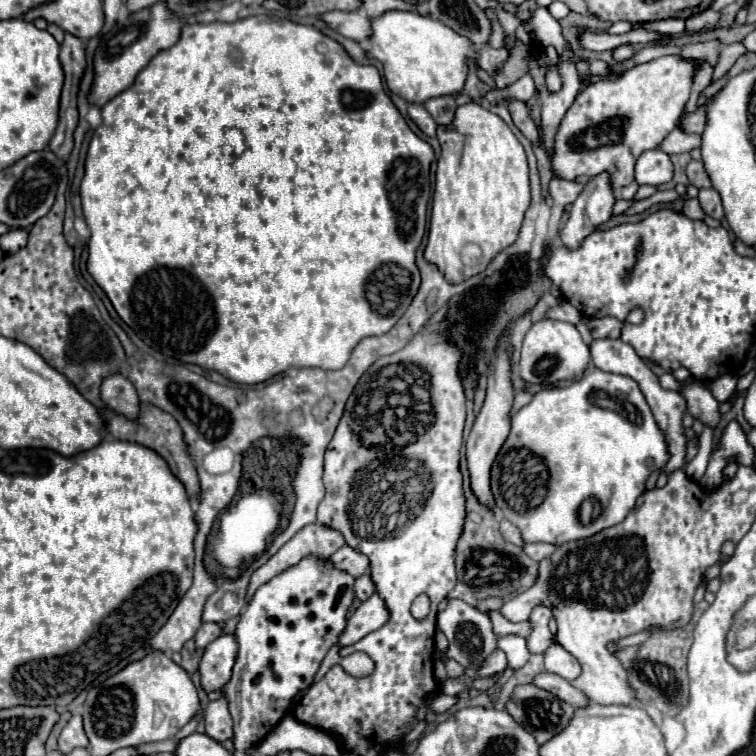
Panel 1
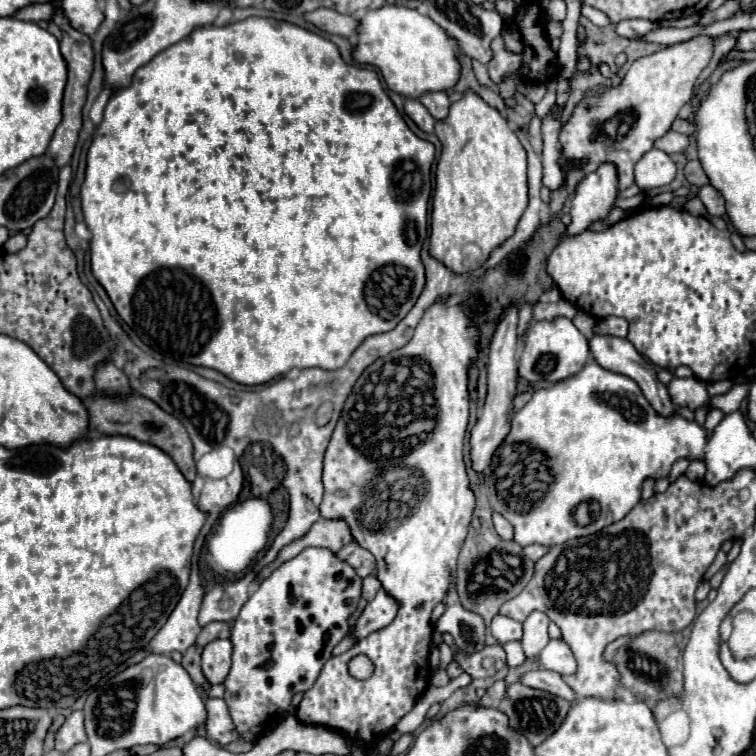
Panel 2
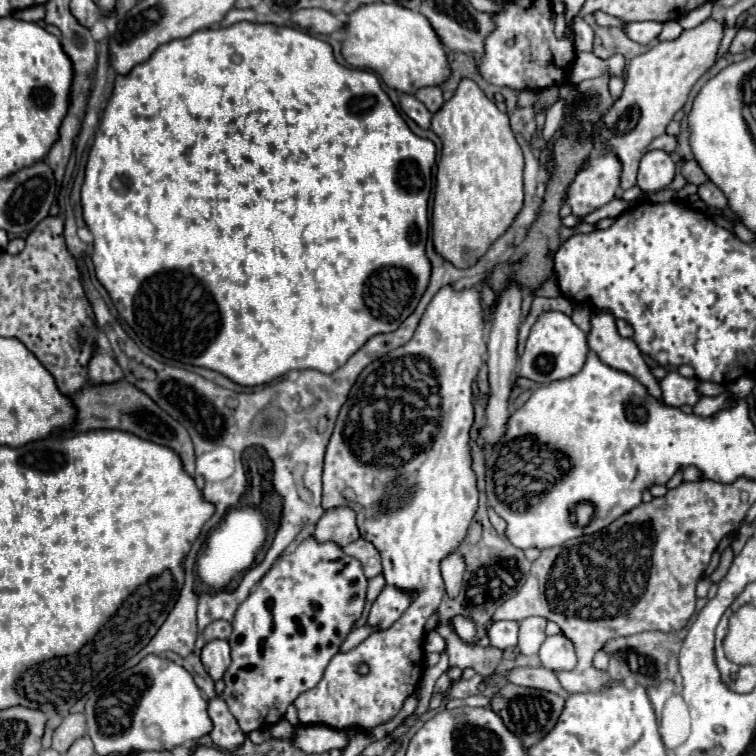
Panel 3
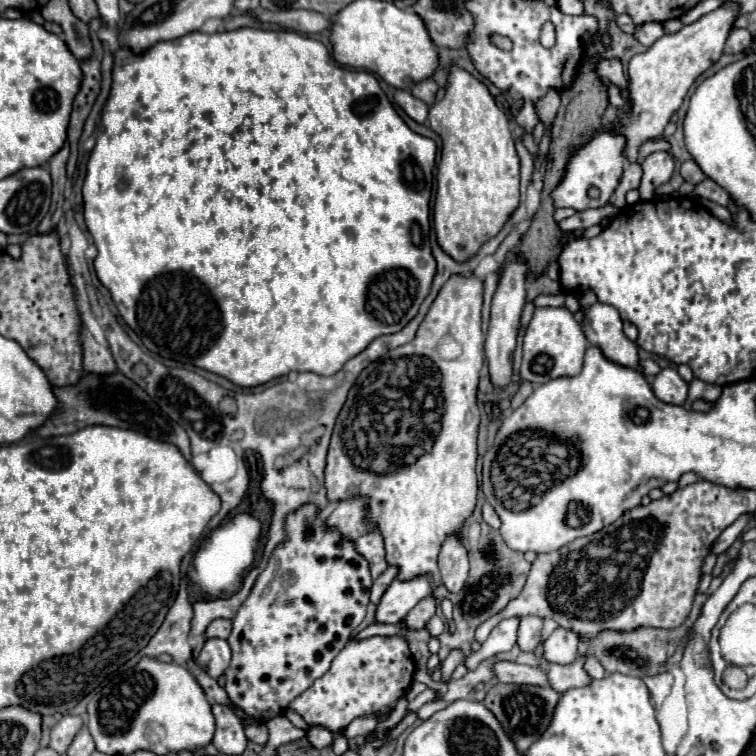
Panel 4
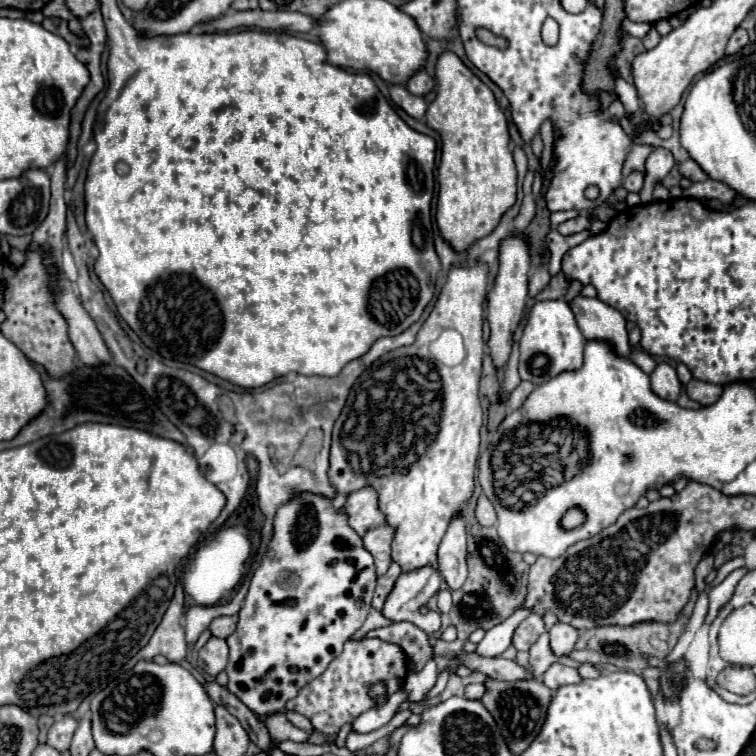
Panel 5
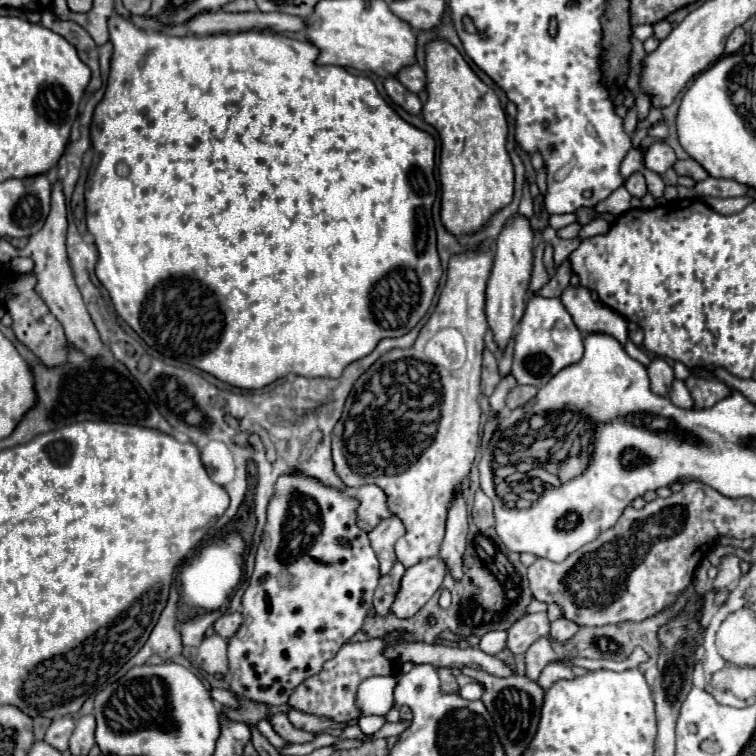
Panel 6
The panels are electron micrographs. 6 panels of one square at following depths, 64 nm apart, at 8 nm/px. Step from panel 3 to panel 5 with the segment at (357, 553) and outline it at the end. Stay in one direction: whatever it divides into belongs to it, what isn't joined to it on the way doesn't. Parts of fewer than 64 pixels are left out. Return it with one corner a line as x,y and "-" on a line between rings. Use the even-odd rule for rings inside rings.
388,524
380,528
372,528
372,532
366,532
364,538
364,548
372,554
374,564
376,564
376,576
382,576
388,566
390,566
390,542
392,542
392,528

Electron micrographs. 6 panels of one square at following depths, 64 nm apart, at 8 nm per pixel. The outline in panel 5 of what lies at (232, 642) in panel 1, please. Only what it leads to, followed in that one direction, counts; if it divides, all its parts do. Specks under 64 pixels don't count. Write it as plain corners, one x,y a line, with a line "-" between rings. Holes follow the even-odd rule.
210,638
198,652
198,660
204,666
204,670
216,678
228,664
228,644
220,638

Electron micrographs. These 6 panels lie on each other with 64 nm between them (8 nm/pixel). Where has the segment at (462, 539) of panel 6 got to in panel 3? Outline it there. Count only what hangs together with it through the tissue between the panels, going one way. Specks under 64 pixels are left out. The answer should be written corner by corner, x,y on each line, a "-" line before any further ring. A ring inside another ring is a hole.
452,554
442,560
442,576
450,598
456,598
456,588
462,586
462,572
464,572
464,560
460,560
460,554

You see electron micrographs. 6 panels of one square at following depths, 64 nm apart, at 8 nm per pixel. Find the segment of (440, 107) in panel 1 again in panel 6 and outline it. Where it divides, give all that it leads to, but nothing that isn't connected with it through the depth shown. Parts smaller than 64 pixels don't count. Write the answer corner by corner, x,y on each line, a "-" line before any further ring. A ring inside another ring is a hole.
412,64
412,66
408,66
408,68
402,68
400,74
398,74
398,80
400,80
410,92
414,92
414,94
426,90
426,84
428,84
426,72
424,72
418,64

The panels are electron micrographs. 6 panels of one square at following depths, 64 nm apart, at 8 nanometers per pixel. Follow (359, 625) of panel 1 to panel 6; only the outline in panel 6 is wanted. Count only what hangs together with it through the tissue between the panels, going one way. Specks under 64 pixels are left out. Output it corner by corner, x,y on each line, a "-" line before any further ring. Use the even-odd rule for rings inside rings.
440,558
422,560
420,564
408,568
402,576
402,582
394,598
394,604
390,606
390,612
398,618
414,618
416,612
442,586
444,576
446,576
446,568
444,564
440,564

